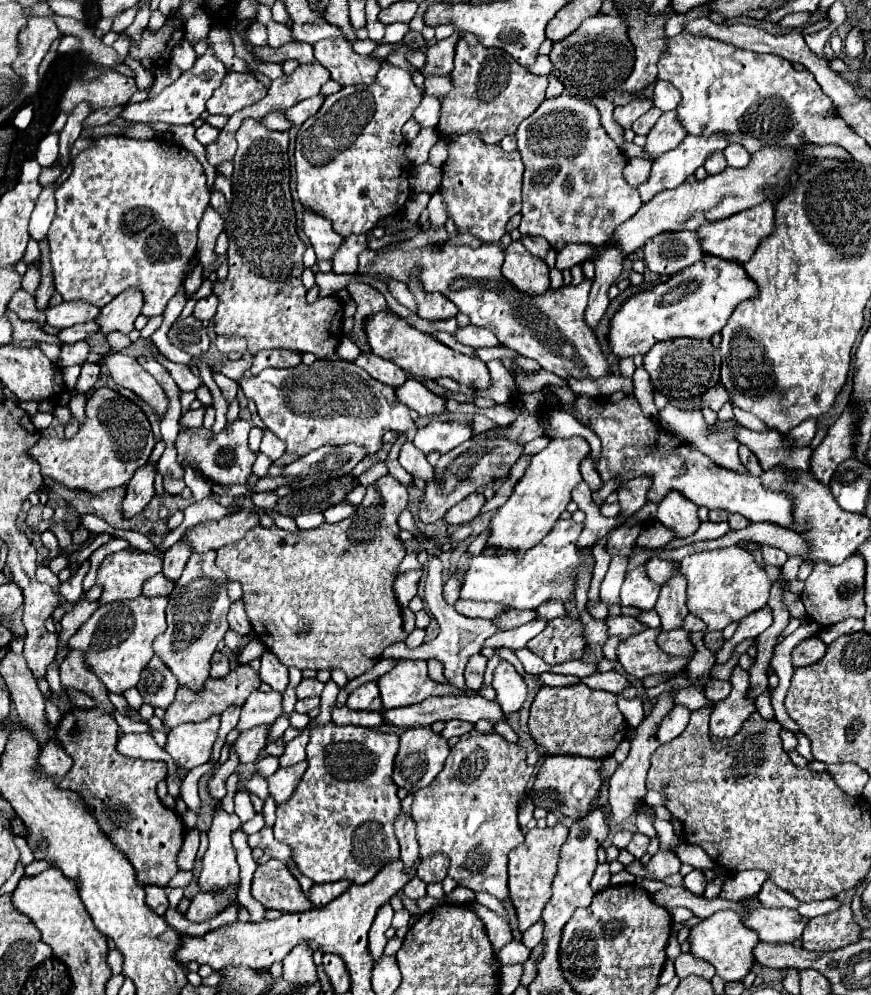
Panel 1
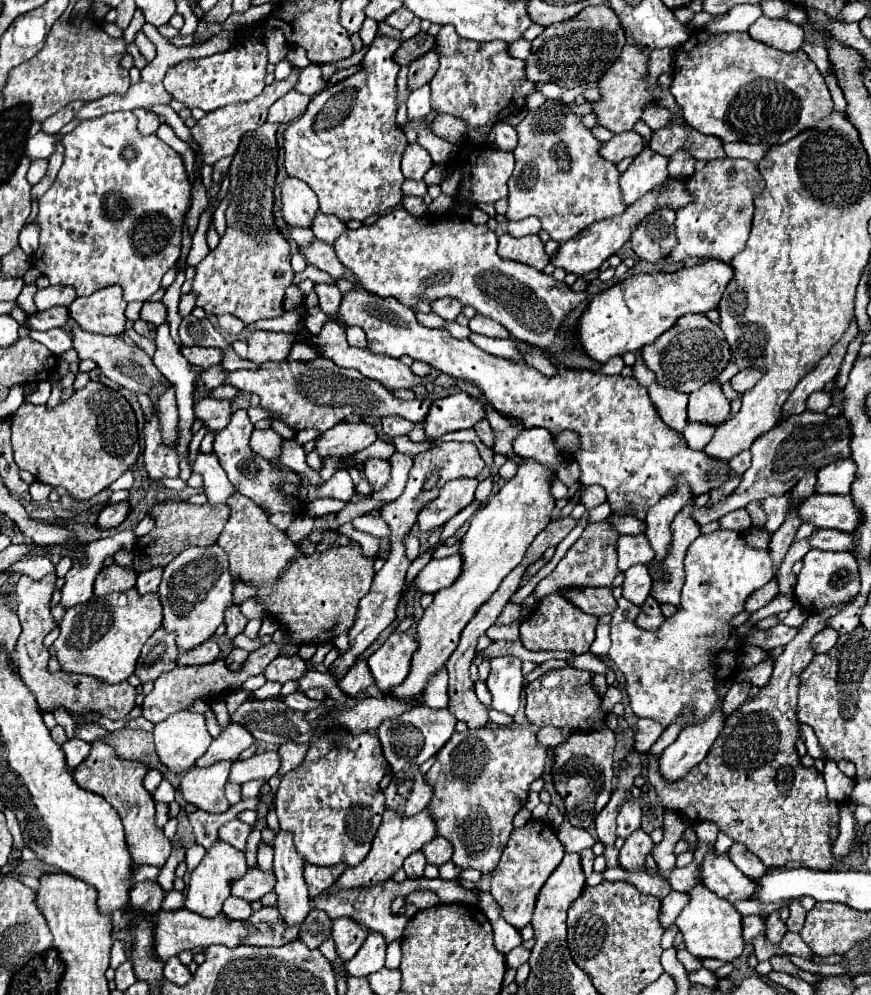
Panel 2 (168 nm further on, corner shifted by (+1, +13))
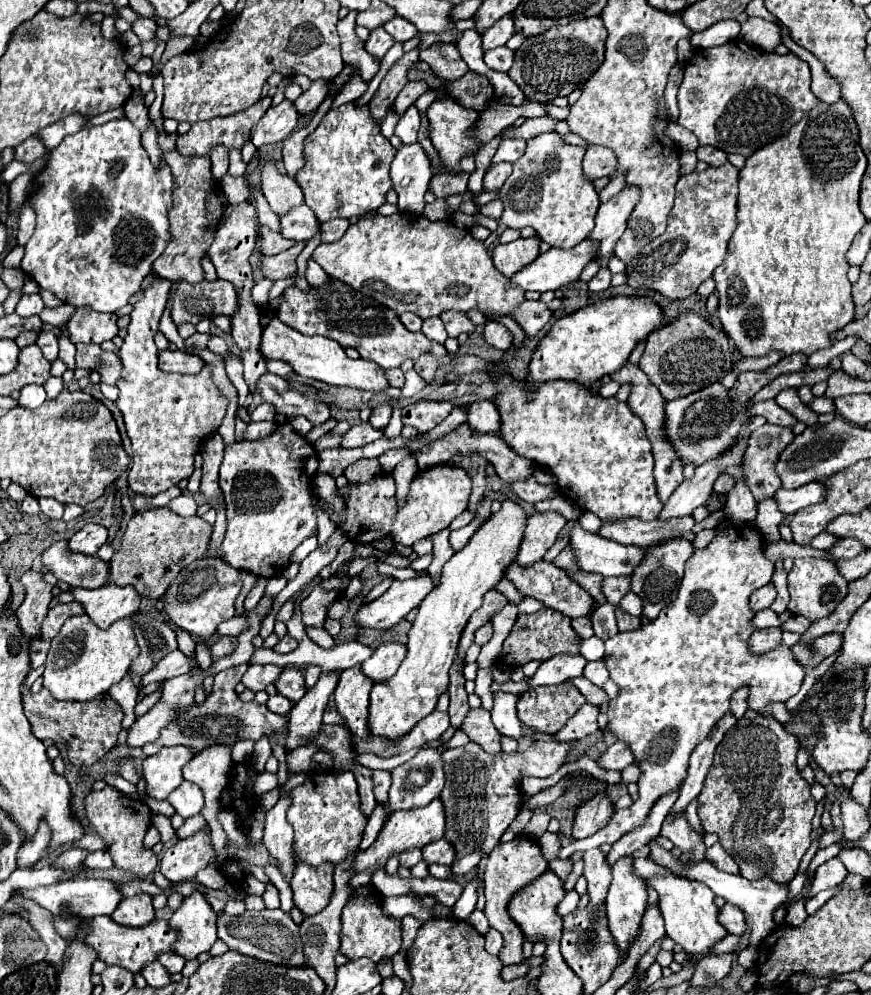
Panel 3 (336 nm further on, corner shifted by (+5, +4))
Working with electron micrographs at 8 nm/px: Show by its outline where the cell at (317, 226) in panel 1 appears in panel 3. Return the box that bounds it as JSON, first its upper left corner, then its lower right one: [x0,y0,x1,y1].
[261,162,303,214]

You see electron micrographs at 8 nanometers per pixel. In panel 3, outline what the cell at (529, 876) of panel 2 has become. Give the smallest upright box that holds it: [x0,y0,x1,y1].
[485,836,547,966]

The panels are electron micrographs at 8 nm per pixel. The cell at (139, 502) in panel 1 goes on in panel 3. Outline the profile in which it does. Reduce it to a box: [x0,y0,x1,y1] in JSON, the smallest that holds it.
[69,524,107,554]

